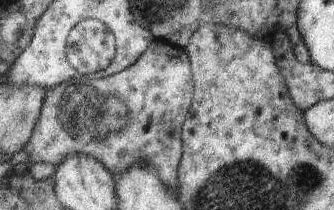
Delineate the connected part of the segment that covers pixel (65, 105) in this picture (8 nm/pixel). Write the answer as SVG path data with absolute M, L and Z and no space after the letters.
M155 39L136 64L120 73L99 79L83 75L47 89L40 120L28 146L23 149L28 155L28 164L42 161L58 166L72 153L82 153L101 161L111 174L120 175L134 165L146 163L158 173L160 181L172 189L177 185L177 169L182 157L180 127L188 115L193 89L193 69L185 49Z

